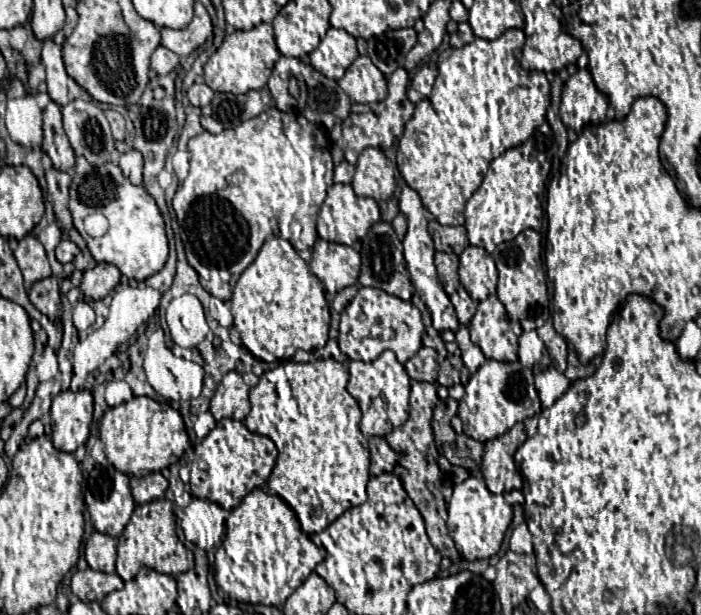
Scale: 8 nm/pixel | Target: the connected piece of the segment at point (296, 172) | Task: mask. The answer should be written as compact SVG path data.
M270 106L268 110L270 112L264 112L262 116L242 122L238 128L230 128L220 134L202 132L190 138L190 174L180 184L172 202L182 228L180 238L186 248L188 264L198 272L202 286L224 302L230 300L236 280L254 262L264 240L270 238L270 234L280 236L278 220L292 220L288 242L298 252L314 246L318 240L318 210L334 178L334 164L326 130L318 124L312 124L298 112L280 112L276 106Z

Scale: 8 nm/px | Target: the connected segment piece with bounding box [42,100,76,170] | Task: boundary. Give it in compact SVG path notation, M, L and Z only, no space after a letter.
M50 100L48 106L44 108L44 144L42 148L58 170L68 170L74 166L76 154L62 128L60 106L54 100Z

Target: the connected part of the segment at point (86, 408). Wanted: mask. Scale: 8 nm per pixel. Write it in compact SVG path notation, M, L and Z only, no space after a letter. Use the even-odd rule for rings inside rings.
M62 390L52 400L52 442L58 450L74 452L88 440L92 422L92 392Z

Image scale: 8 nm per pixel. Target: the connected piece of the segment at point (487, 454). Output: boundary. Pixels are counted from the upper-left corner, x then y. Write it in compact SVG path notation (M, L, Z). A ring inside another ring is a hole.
M519 422L500 438L488 440L484 444L482 476L490 492L504 494L522 489L523 478L516 467L514 454L526 439L525 426Z

